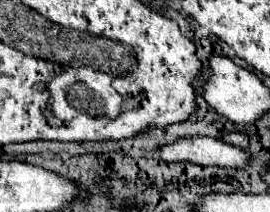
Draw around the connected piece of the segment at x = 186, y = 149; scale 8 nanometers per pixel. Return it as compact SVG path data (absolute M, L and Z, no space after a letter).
M197 137L197 139L179 139L171 145L159 147L159 155L165 161L187 161L197 165L215 165L215 167L245 167L251 161L251 153L227 145L219 139Z

